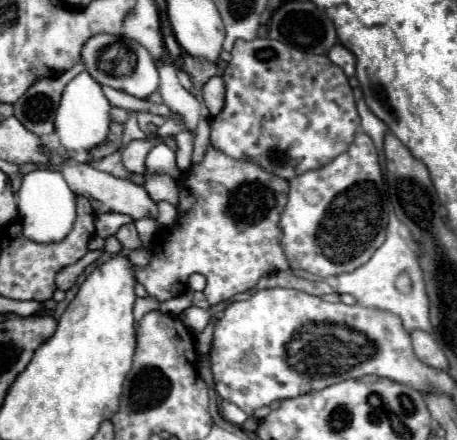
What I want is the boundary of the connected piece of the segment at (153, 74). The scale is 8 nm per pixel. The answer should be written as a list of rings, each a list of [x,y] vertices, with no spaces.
[[[97,34],[87,40],[87,44],[81,50],[81,56],[85,60],[85,66],[89,74],[103,86],[111,86],[117,90],[123,90],[135,98],[147,98],[159,88],[159,74],[153,58],[149,52],[137,44],[135,40],[129,40],[131,46],[127,46],[127,40],[121,36],[111,36],[111,34]]]

